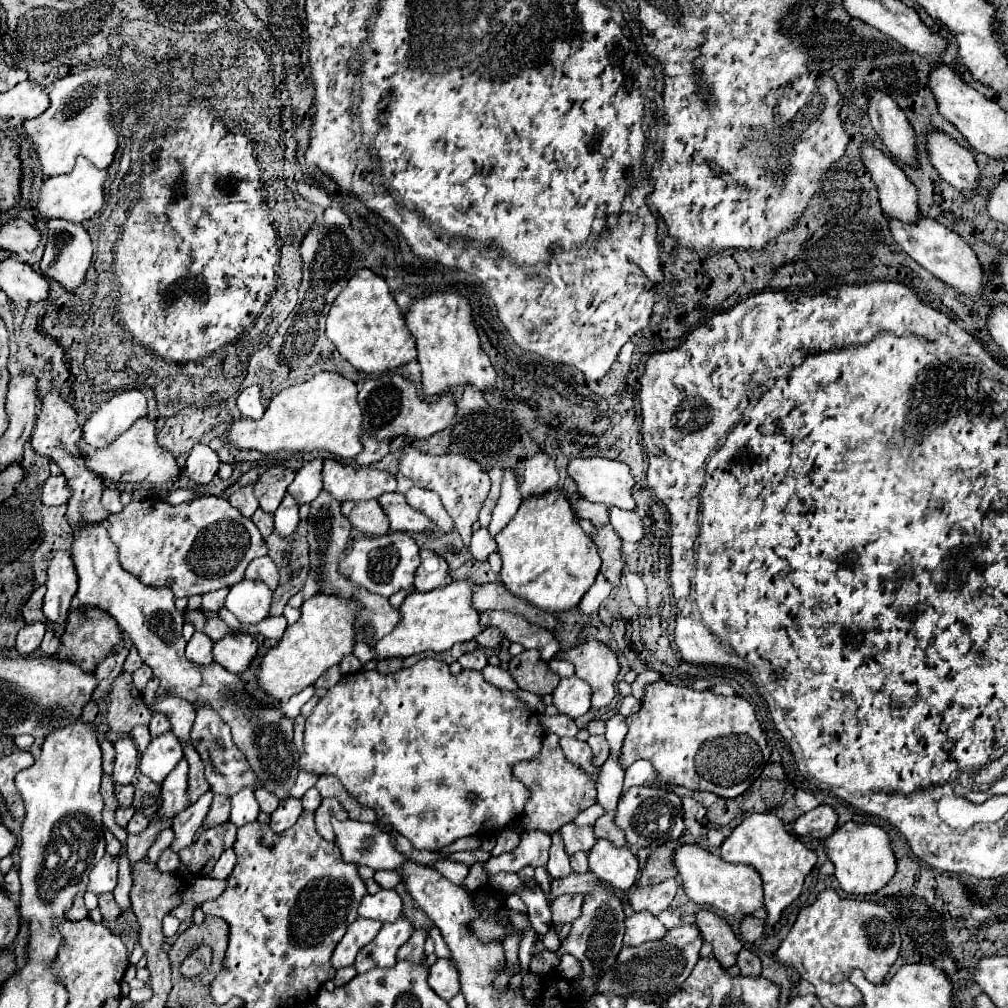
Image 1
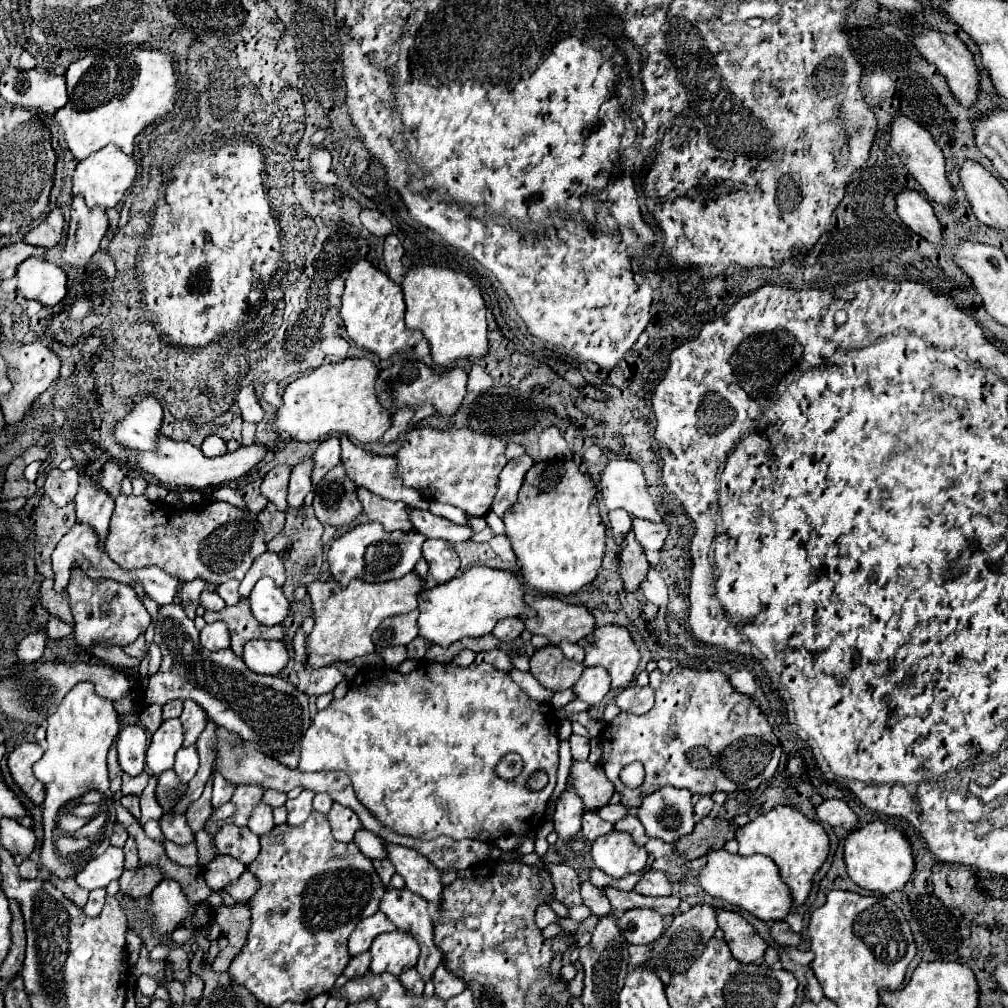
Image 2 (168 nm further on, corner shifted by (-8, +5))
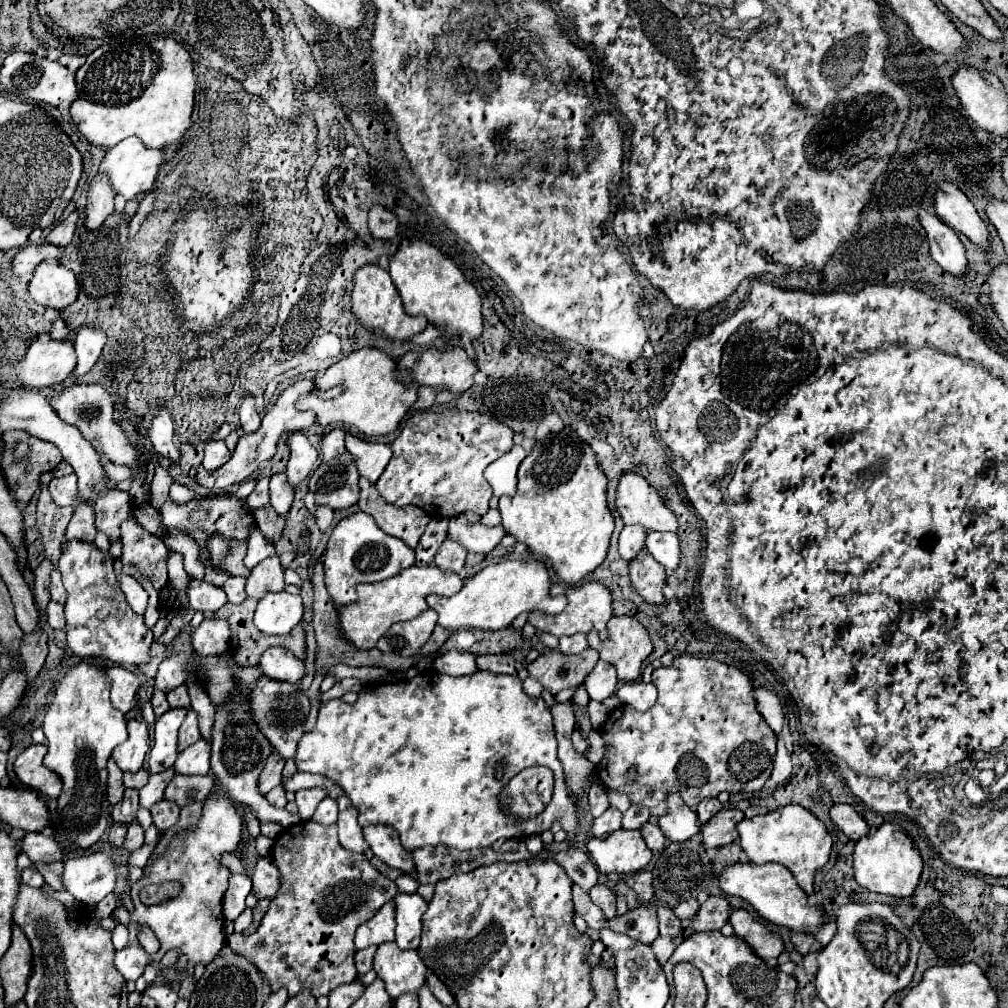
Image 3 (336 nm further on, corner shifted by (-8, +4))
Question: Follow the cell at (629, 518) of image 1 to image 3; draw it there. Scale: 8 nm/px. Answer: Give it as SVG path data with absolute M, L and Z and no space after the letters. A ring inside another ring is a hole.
M647 531L645 547L657 559L657 563L667 567L669 571L673 571L677 567L677 563L679 563L679 537L677 537L677 533Z

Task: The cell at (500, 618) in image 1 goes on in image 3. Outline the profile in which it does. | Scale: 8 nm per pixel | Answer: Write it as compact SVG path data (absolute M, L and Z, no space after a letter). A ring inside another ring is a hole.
M585 583L581 587L573 587L567 589L567 607L563 613L559 615L545 615L541 611L533 611L529 613L529 623L537 629L537 631L547 631L555 637L563 637L563 635L577 635L577 633L589 633L591 629L603 633L607 637L607 621L611 619L611 593L609 589L605 589L601 583Z

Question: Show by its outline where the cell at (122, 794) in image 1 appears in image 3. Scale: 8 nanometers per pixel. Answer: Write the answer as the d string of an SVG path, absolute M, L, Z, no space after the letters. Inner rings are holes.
M141 769L141 771L137 771L137 773L125 773L123 783L125 783L127 787L131 787L131 789L141 789L141 787L147 783L147 779L149 779L149 773L147 773L145 769Z

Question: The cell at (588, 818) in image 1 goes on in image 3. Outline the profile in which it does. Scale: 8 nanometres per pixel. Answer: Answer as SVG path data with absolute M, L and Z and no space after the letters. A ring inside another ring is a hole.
M631 805L621 819L623 829L639 829L645 821L649 821L649 811L641 809L641 805Z

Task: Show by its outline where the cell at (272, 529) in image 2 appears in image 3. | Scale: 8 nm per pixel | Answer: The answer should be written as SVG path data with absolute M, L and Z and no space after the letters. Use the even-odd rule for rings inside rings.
M265 505L265 507L255 511L255 521L257 521L257 525L263 531L267 541L271 541L271 543L279 541L279 537L283 533L283 527L285 527L285 517L283 515L279 515L271 505Z

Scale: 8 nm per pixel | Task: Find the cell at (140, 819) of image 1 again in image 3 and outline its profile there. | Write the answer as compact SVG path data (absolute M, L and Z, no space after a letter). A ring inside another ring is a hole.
M167 769L165 773L157 773L157 775L151 775L149 783L139 791L139 803L141 807L145 809L151 809L155 803L159 803L163 799L163 791L165 791L165 785L167 781L173 779L173 769Z

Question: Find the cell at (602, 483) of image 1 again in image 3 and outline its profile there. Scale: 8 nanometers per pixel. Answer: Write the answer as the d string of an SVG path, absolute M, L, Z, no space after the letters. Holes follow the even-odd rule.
M637 471L621 475L615 505L623 523L639 523L647 531L677 531L675 515L663 505L657 491Z

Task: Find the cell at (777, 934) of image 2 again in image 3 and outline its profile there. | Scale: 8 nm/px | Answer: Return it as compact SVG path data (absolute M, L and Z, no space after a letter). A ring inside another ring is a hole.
M791 933L791 943L795 945L795 949L801 955L807 955L811 951L819 951L821 949L819 941L811 933Z

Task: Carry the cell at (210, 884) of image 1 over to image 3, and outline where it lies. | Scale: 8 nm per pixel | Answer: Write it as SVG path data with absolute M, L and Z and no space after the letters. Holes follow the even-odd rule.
M259 857L253 871L253 889L251 893L257 899L271 899L279 889L279 873L269 857Z

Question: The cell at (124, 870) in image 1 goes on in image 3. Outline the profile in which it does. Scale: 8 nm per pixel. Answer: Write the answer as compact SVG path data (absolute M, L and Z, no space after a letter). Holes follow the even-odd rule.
M131 821L131 823L129 823L129 831L127 831L127 835L125 835L123 847L125 847L129 853L133 853L133 851L137 851L141 845L143 845L143 829L141 829L141 825L139 825L137 821Z

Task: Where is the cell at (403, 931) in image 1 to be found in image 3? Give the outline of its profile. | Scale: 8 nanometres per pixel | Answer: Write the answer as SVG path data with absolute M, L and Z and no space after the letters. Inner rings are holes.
M393 941L377 947L373 969L385 981L385 989L393 999L405 991L415 993L427 977L427 967L419 951L403 951Z

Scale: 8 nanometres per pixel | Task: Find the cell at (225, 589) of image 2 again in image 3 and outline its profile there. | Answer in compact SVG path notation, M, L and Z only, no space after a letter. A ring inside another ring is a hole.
M229 577L223 585L223 591L227 593L231 603L241 603L247 595L245 595L245 579L243 577Z

